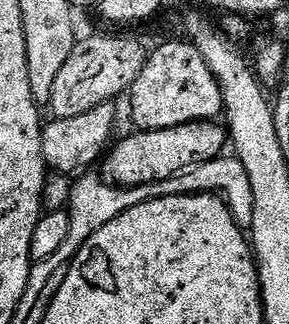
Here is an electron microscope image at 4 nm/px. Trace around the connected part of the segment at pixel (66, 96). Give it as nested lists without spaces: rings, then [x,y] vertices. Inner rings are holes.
[[[118,35],[79,38],[72,49],[72,57],[64,61],[64,69],[60,69],[52,85],[49,114],[55,119],[80,117],[80,113],[88,113],[88,109],[96,109],[96,105],[117,100],[117,95],[125,96],[136,77],[140,77],[140,69],[144,69],[147,54],[147,48],[142,48],[136,40],[121,39]]]

